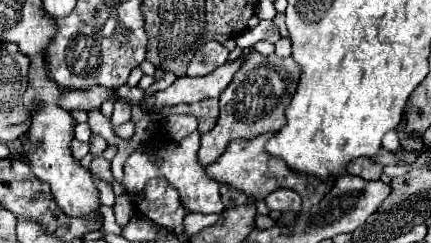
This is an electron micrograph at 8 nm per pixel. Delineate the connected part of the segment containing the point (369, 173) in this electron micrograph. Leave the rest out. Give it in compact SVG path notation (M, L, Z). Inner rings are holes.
M358 158L358 160L352 160L352 164L348 164L346 172L348 174L358 174L366 180L374 180L374 178L378 180L382 176L382 168L384 168L382 164L370 160L370 158Z

